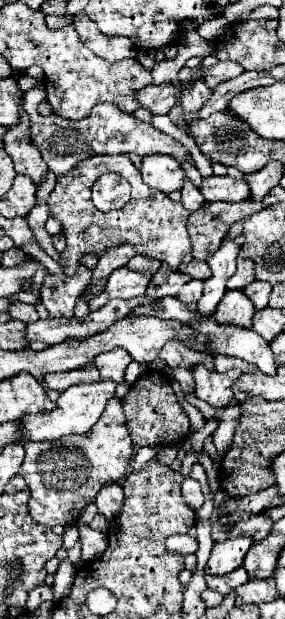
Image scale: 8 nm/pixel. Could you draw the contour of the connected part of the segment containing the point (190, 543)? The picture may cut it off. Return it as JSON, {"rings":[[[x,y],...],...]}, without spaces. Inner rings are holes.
{"rings":[[[173,535],[165,541],[167,549],[169,551],[177,551],[181,555],[189,555],[189,553],[195,553],[197,551],[197,539],[191,537],[191,535]]]}

